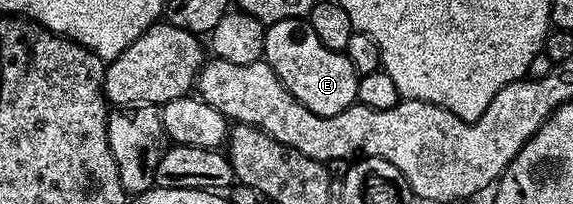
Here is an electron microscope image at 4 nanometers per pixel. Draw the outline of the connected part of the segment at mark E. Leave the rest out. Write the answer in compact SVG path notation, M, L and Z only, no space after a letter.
M306 19L282 20L266 25L263 33L263 60L271 67L273 74L281 78L285 90L289 90L289 94L293 94L293 98L297 98L297 102L301 102L301 106L305 106L313 114L318 116L341 114L341 110L351 107L357 101L360 78L358 70L353 66L353 62L349 62L346 52L329 50L329 46L321 43L321 38L313 34Z

